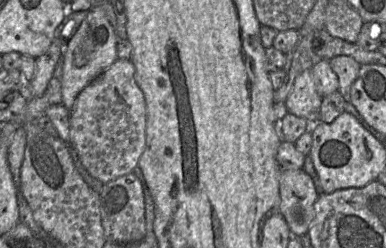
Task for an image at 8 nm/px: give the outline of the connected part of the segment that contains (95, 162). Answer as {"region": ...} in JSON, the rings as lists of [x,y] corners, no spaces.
{"region":[[[117,59],[77,96],[70,110],[70,144],[89,174],[107,183],[133,172],[145,148],[146,103],[130,59]]]}

